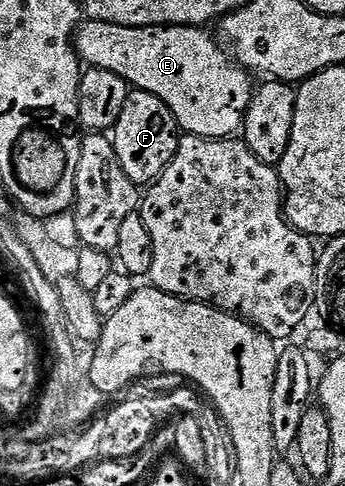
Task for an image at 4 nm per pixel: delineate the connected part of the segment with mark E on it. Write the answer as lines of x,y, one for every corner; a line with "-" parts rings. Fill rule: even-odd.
88,19
81,22
74,46
88,67
110,69
135,90
154,93
166,101
181,132
226,139
241,130
244,112
252,103
253,76
233,61
203,26
127,27

